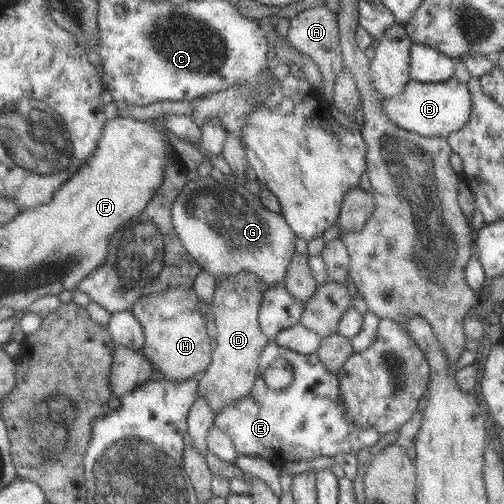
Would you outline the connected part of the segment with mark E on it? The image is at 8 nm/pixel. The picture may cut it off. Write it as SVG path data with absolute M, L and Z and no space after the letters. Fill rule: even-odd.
M271 341L265 347L261 357L260 375L257 377L256 384L247 398L239 403L227 406L223 412L216 415L215 424L223 430L234 441L238 454L253 457L261 457L269 461L273 466L282 468L286 463L301 460L313 460L319 456L339 457L342 454L357 453L364 448L375 446L383 434L380 430L360 428L353 425L347 418L347 405L341 395L341 381L337 374L331 372L319 360L319 356L305 355L295 352L293 349L282 347L277 341ZM277 366L279 368L295 368L295 376L289 388L285 390L275 390L267 386L265 382L265 370Z

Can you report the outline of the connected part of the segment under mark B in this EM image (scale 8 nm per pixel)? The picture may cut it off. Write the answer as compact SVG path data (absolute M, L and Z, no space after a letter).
M455 77L437 83L423 83L412 78L403 94L384 98L381 108L405 130L428 137L450 137L469 123L469 117L473 115L473 100L468 84L459 82Z

